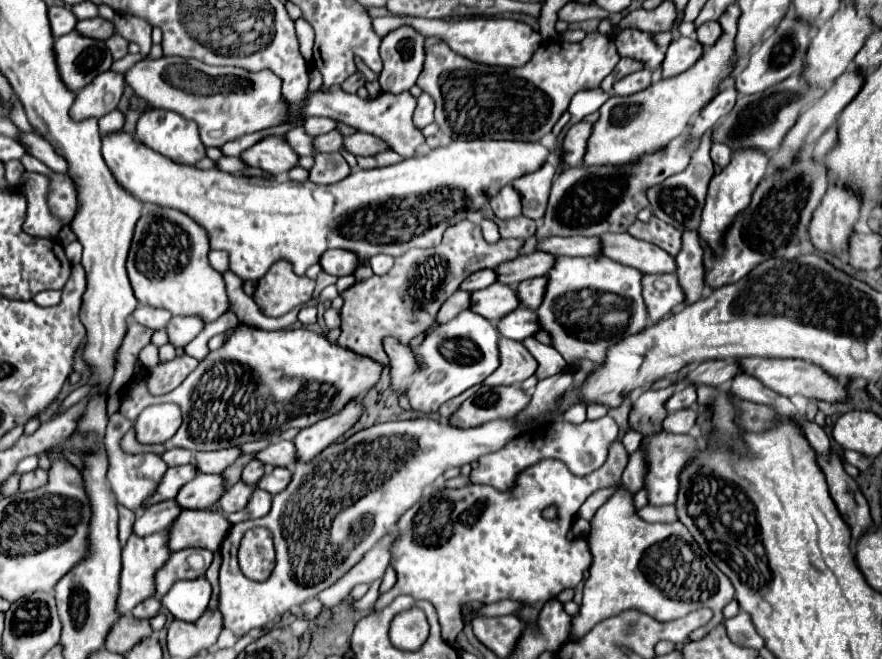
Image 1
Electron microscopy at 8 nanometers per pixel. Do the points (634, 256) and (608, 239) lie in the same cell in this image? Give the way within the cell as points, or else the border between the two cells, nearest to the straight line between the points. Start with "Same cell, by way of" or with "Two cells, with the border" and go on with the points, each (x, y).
Same cell, by way of (631, 250)

